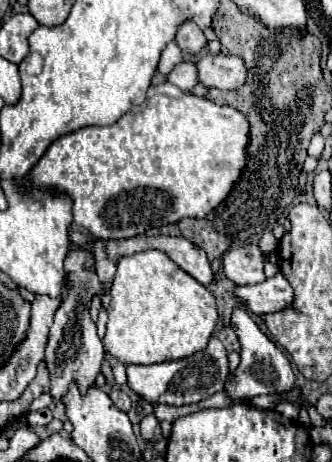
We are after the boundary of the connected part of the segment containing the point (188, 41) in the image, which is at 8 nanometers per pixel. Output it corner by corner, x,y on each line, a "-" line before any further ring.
186,22
186,24
182,24
180,30
178,30
176,44
180,46
182,52
186,52
186,54
190,54
190,56
196,56
196,54
208,44
208,40
206,40
204,32
202,32
194,22

